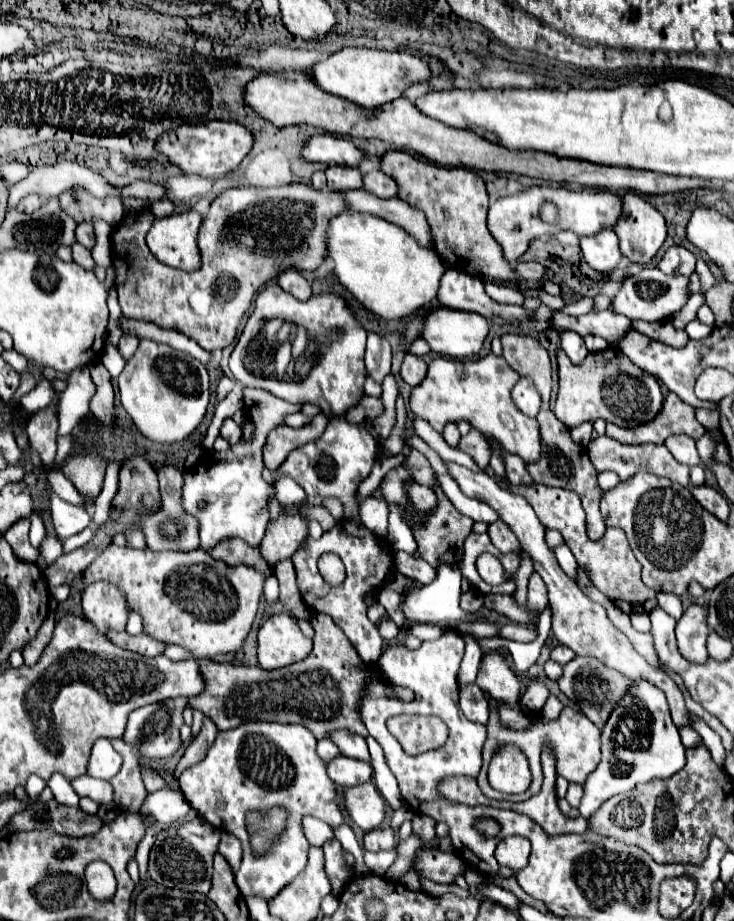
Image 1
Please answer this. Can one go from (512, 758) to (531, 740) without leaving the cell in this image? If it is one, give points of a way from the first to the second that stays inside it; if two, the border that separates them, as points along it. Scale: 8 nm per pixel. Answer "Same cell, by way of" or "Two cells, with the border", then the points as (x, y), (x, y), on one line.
Two cells, with the border (532, 778), (532, 772), (530, 771), (526, 755), (517, 747), (512, 747), (511, 745), (499, 748), (491, 759), (488, 768)

